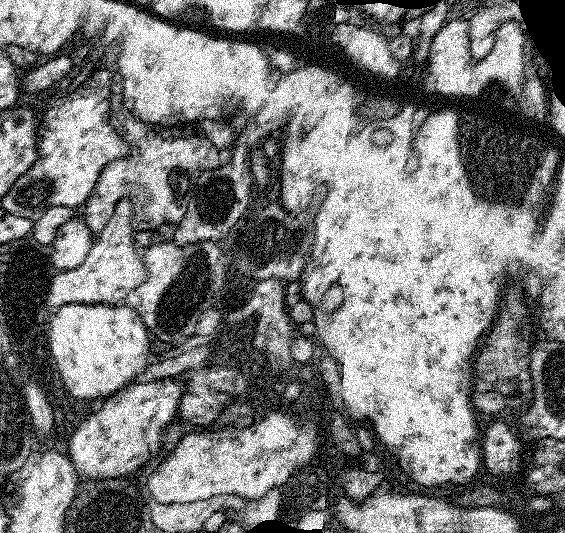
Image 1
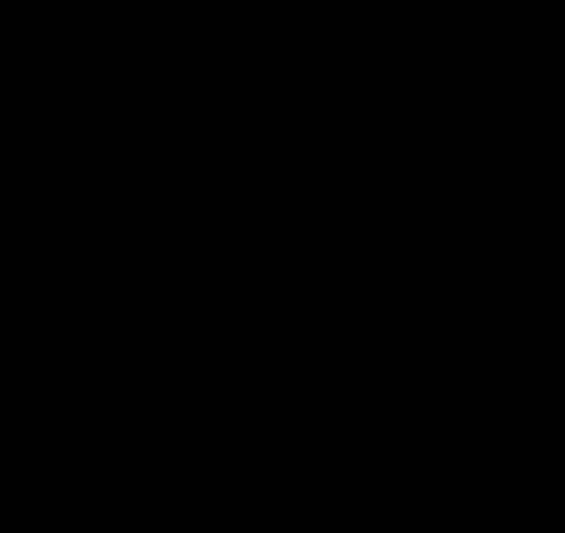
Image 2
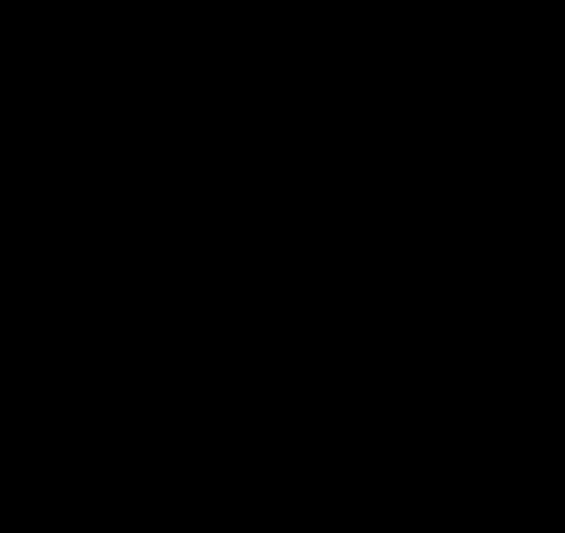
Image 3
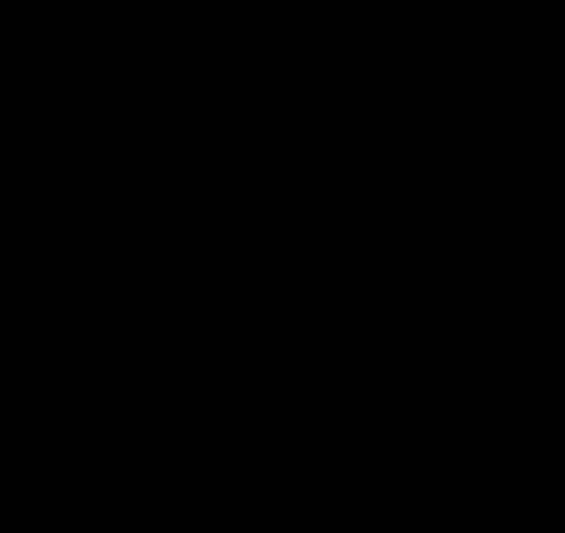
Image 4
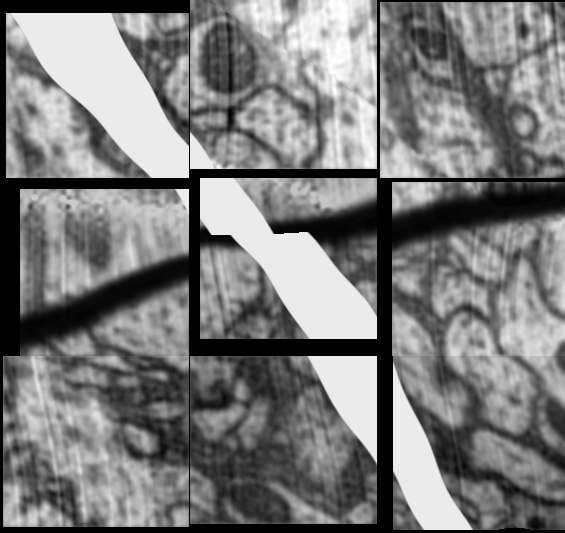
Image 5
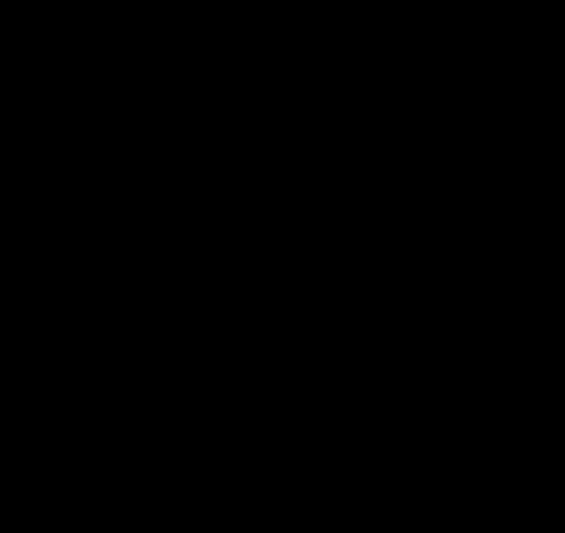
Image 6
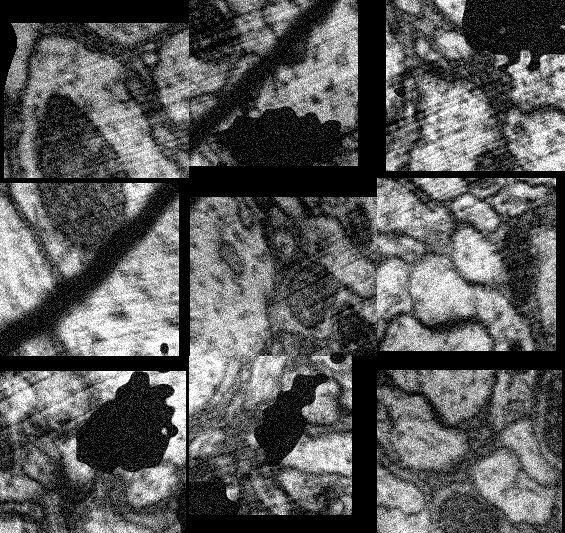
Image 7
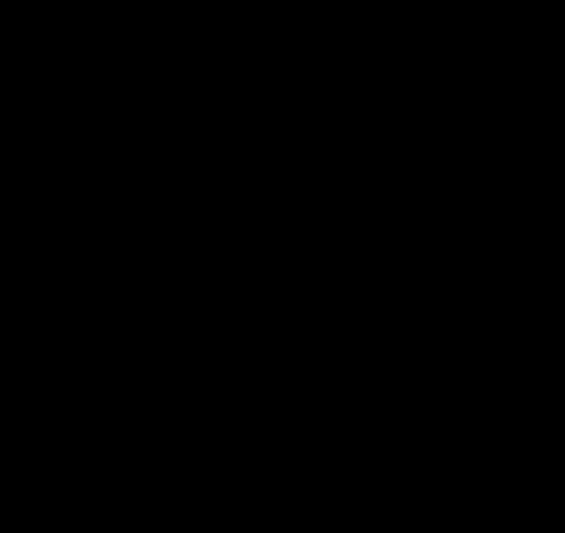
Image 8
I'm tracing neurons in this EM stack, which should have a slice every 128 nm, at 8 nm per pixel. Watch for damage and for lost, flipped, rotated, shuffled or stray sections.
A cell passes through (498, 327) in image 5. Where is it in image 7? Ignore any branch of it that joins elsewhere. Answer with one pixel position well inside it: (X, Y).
(443, 301)

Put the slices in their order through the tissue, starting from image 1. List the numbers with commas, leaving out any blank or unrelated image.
1, 7, 5

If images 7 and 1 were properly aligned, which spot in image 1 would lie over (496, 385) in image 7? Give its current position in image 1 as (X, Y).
(64, 379)

